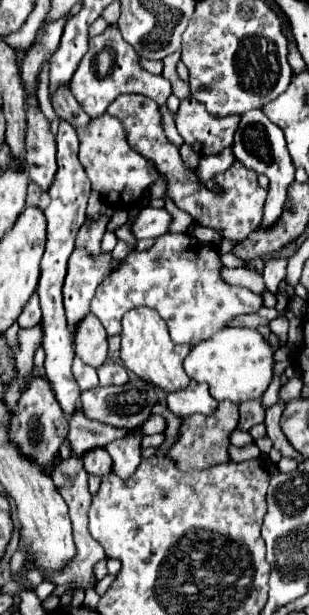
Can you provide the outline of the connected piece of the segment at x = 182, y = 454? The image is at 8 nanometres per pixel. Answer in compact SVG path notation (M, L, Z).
M220 403L210 415L186 415L178 431L176 443L170 447L168 455L180 471L204 471L218 463L230 463L230 433L238 425L238 407L230 403Z

